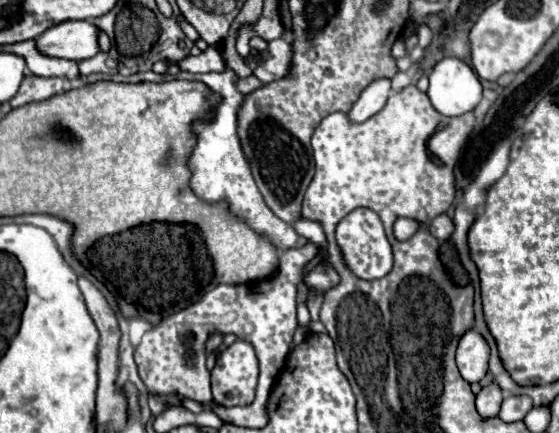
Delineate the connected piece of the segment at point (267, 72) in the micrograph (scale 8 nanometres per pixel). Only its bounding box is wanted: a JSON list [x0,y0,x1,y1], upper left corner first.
[254,39,292,83]

